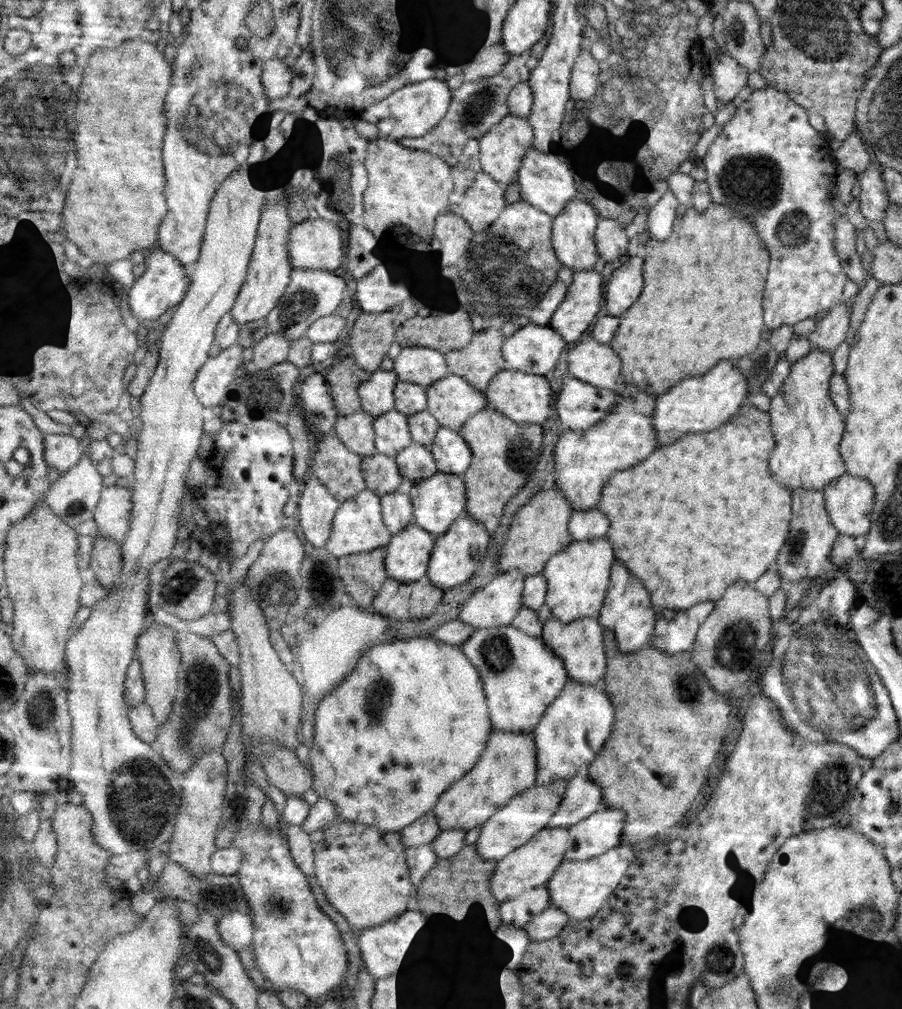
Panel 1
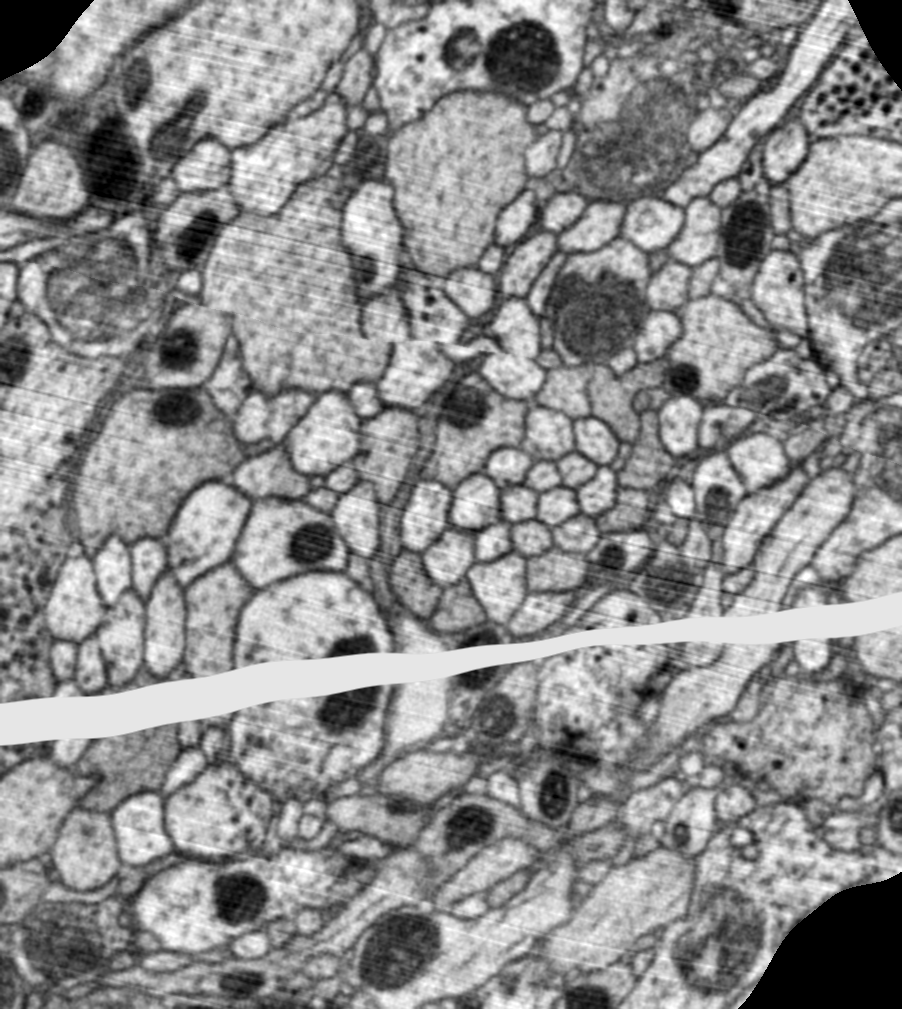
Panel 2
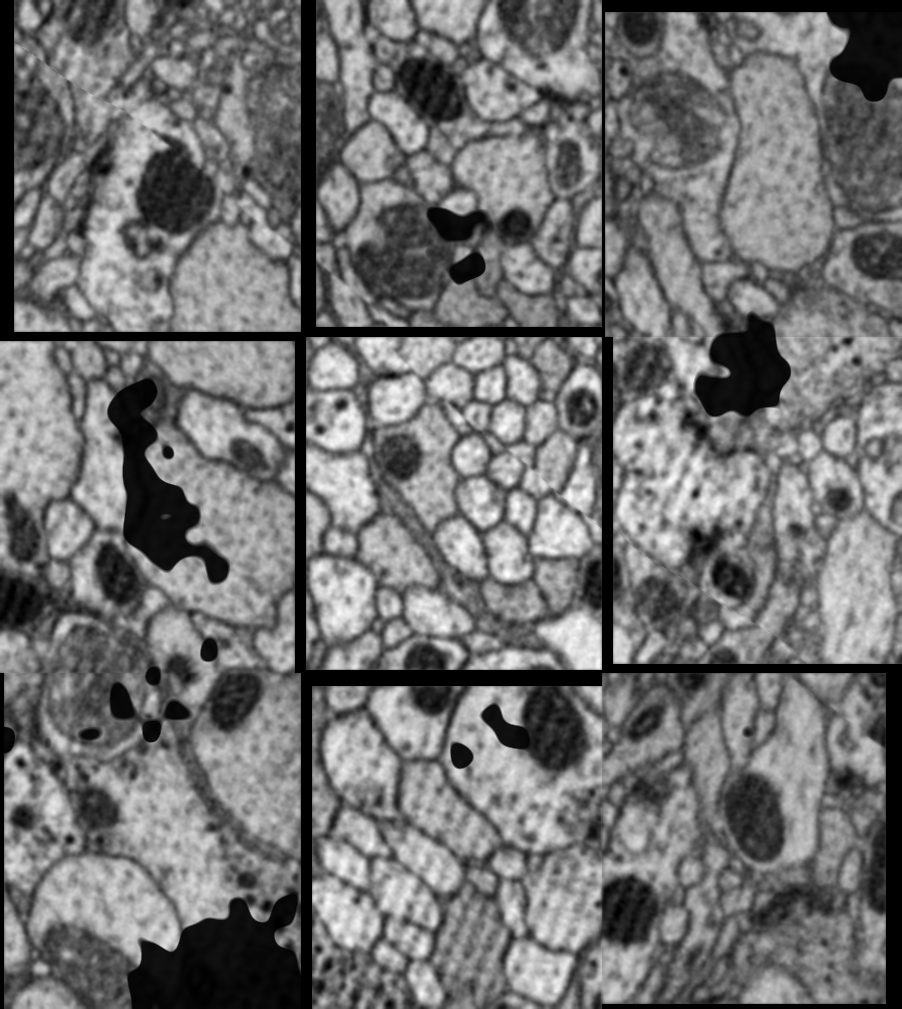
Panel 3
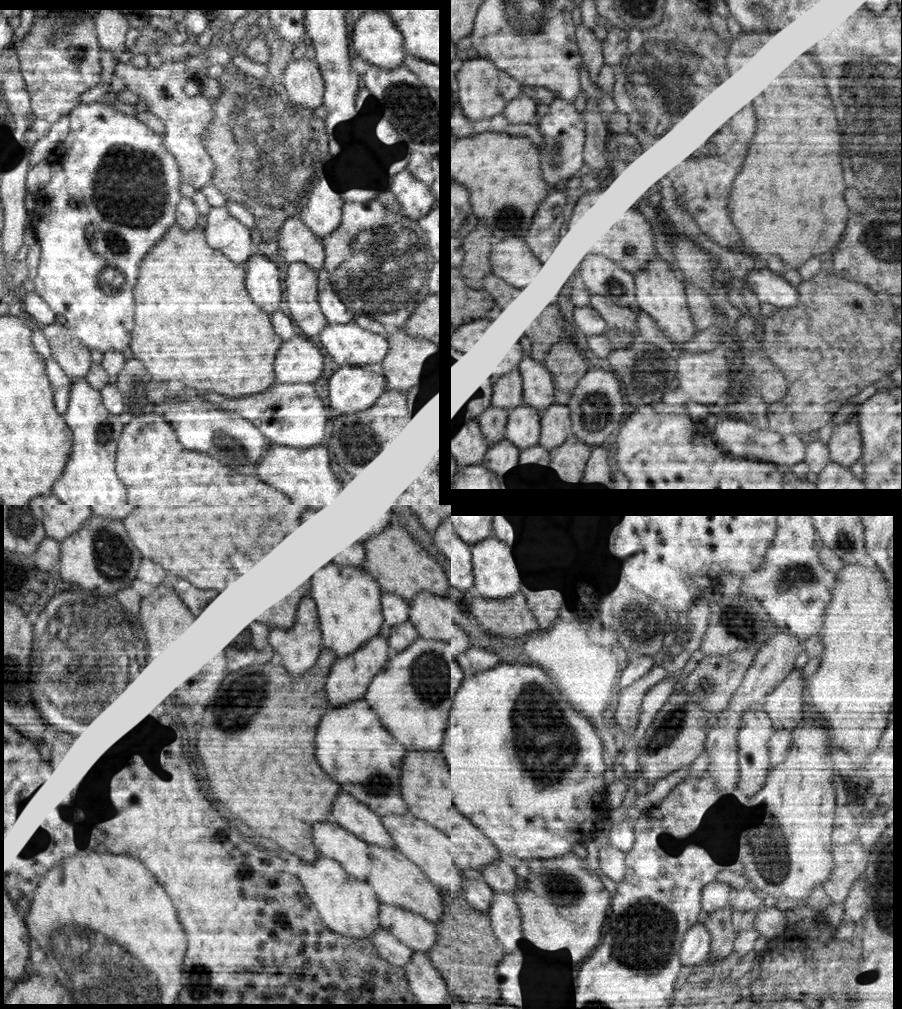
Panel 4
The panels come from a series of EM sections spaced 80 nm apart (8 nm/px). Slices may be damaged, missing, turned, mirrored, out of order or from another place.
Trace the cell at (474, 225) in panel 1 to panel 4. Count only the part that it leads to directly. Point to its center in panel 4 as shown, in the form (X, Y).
(416, 199)

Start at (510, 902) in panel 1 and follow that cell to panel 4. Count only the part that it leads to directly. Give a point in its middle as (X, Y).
(413, 931)

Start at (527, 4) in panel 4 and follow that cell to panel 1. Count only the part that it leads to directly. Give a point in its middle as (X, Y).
(370, 33)

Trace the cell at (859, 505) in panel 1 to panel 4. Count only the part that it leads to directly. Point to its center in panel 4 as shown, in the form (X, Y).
(65, 511)

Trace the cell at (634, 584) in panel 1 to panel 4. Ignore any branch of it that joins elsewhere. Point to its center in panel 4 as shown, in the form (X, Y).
(300, 646)

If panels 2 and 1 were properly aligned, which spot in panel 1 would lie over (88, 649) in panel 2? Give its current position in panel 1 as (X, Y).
(534, 903)

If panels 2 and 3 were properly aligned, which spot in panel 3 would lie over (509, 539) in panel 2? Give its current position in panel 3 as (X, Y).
(526, 497)

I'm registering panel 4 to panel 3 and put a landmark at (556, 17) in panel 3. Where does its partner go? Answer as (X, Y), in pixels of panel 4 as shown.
(542, 10)

